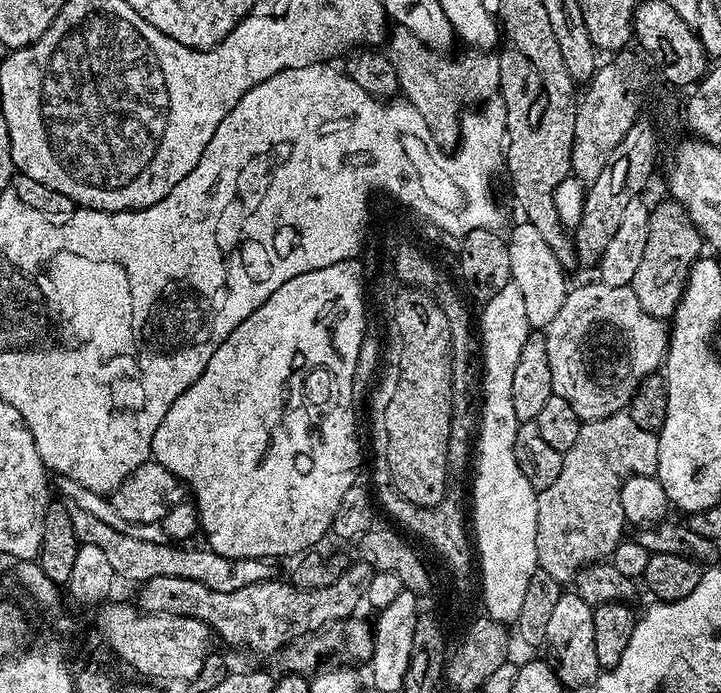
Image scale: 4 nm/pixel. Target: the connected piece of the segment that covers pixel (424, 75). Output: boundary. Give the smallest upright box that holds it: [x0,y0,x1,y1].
[384,25,500,151]

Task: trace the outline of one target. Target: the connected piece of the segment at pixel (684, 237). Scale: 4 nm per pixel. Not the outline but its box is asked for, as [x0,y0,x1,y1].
[630,198,698,322]

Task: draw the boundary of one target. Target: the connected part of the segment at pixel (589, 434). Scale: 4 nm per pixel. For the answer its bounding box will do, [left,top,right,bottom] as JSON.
[536,411,659,586]

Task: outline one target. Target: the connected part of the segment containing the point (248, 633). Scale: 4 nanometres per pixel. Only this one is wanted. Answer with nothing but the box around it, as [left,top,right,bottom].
[135,562,373,656]

